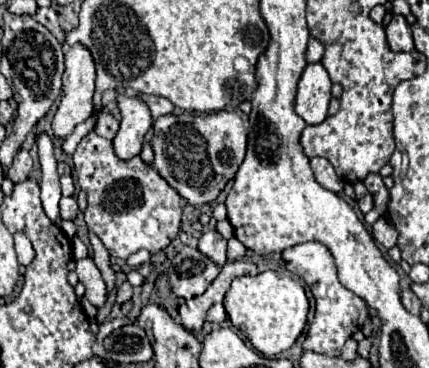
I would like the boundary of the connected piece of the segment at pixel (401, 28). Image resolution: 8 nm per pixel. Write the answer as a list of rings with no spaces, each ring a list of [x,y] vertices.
[[[393,16],[393,20],[385,28],[385,32],[387,32],[387,44],[393,52],[411,52],[413,50],[411,28],[403,16]]]

